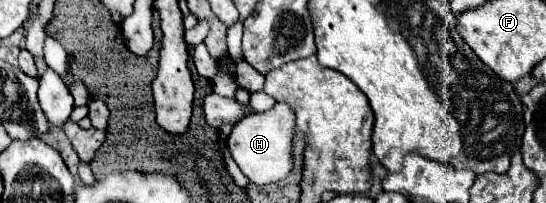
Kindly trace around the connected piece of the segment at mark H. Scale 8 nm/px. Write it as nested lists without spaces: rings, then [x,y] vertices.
[[[275,103],[273,109],[263,113],[251,113],[247,115],[247,119],[239,121],[229,135],[229,149],[235,163],[241,167],[243,175],[249,181],[257,185],[269,185],[285,179],[291,173],[295,165],[293,157],[295,133],[297,133],[295,111],[287,103]]]

